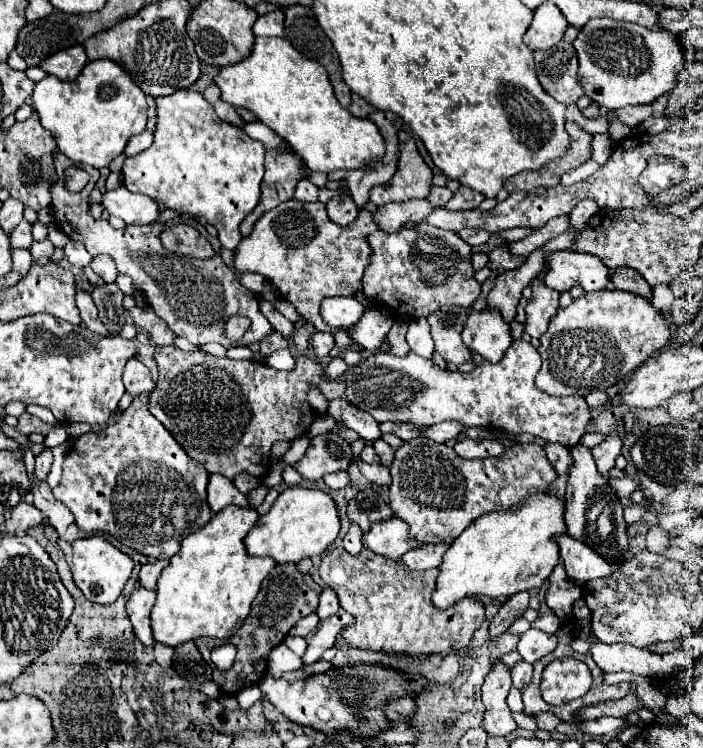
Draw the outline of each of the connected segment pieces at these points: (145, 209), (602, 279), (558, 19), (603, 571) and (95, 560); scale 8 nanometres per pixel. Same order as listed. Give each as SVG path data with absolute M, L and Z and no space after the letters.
M124 185L102 195L102 207L114 217L124 219L128 225L148 225L158 219L158 205L148 195L132 193Z
M564 249L546 255L546 273L542 275L546 287L564 293L570 287L580 285L584 291L598 291L610 281L610 269L590 253L578 253Z
M542 3L534 9L534 19L524 35L524 43L532 51L550 49L562 39L566 25L568 23L564 15L558 11L558 7L554 7L552 3Z
M554 535L554 541L560 549L560 559L566 567L566 573L572 579L586 583L616 571L614 563L602 559L596 551L592 551L584 543L570 539L570 535Z
M88 537L88 539L76 539L72 543L72 563L70 573L76 583L76 587L84 593L84 597L98 605L108 605L118 599L122 593L130 573L134 569L134 563L128 555L124 555L120 549L110 545L104 537Z

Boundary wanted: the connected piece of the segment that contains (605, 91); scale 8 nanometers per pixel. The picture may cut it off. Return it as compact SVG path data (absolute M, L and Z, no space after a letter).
M606 17L586 23L574 47L578 51L578 81L584 93L608 111L656 101L674 87L676 75L686 67L684 47L674 33Z

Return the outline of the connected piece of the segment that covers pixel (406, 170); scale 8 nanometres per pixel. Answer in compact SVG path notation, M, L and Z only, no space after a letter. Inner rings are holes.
M400 131L398 139L400 157L392 181L380 185L378 191L370 191L370 201L378 207L392 201L426 199L432 189L432 169L420 157L414 137L408 131Z

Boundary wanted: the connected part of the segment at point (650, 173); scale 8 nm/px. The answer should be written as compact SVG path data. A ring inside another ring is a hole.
M654 155L648 159L648 167L640 175L640 185L646 193L658 195L660 191L674 187L682 181L682 163L678 159Z

